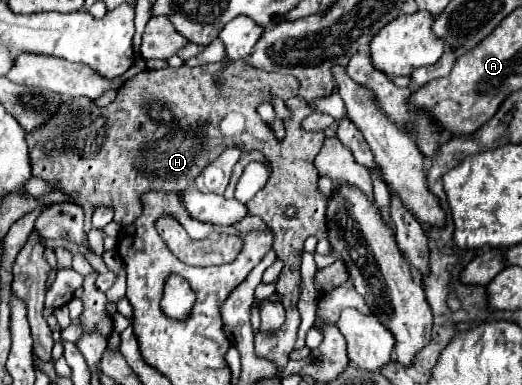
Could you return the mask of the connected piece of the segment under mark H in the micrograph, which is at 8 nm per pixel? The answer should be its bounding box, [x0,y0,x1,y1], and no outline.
[27,61,327,365]

